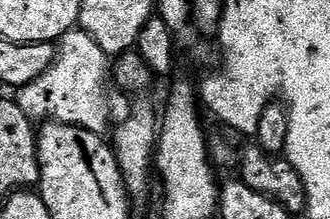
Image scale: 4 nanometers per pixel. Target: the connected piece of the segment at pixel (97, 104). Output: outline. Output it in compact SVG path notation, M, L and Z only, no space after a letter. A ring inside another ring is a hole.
M80 27L71 29L70 32L63 35L63 37L60 38L60 40L57 42L54 61L49 65L46 71L44 73L41 73L36 79L32 79L32 83L23 85L17 90L18 94L16 94L16 100L18 106L20 107L20 111L24 111L24 115L30 118L31 122L34 123L45 123L49 120L59 121L60 123L64 123L65 125L87 129L88 131L92 131L93 133L97 133L99 135L105 134L105 129L107 128L107 132L107 130L109 130L112 125L112 120L110 121L110 93L108 90L106 90L106 77L108 81L108 74L111 72L112 65L111 62L108 63L106 61L109 61L108 54L106 54L104 50L100 48L100 46L96 43L96 39L92 39Z

